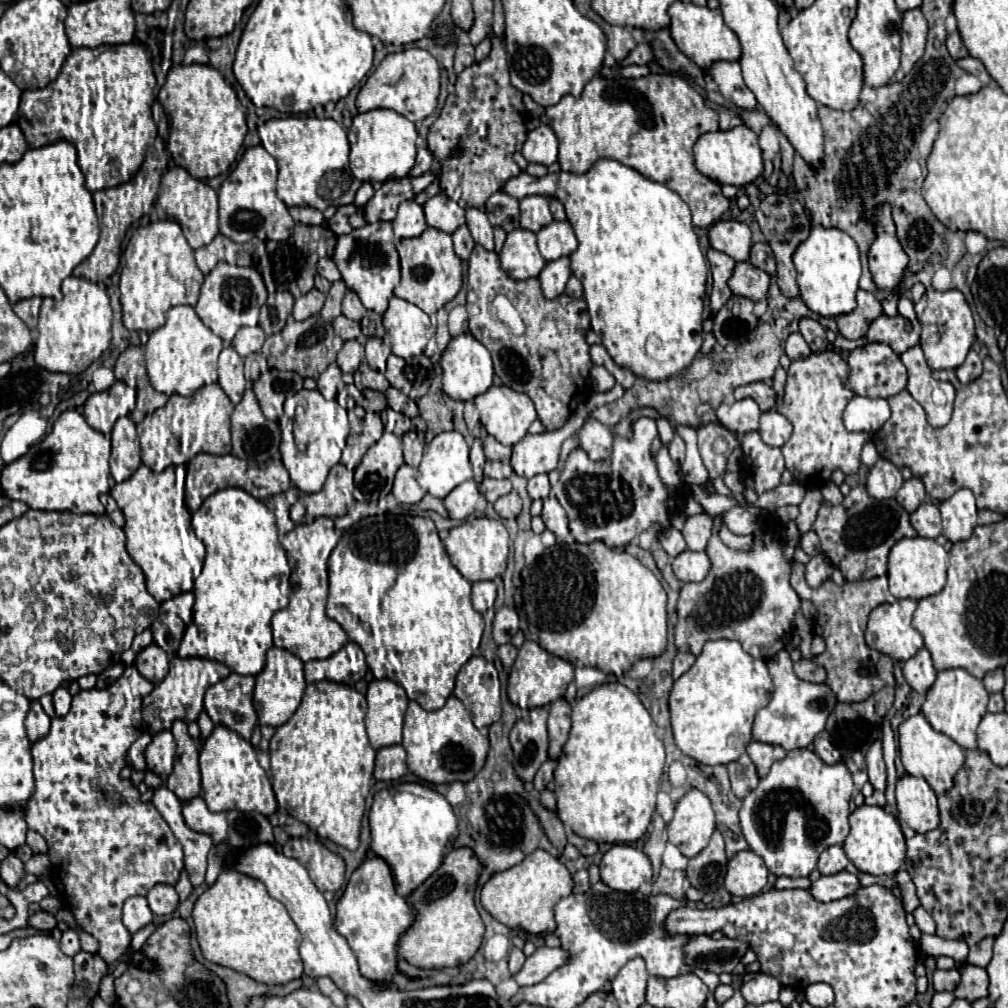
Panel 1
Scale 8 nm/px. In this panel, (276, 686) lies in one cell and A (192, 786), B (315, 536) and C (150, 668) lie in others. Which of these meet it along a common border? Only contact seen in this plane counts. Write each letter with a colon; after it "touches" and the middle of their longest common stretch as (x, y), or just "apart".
A: apart
B: touches (289, 651)
C: apart

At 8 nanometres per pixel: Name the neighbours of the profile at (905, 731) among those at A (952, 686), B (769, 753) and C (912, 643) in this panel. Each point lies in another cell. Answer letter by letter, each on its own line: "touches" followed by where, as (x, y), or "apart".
A: touches (941, 731)
B: apart
C: apart

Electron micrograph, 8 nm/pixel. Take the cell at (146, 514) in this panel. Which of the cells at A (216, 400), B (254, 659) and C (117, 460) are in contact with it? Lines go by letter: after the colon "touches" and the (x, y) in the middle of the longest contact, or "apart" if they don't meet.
A: touches (163, 469)
B: touches (204, 547)
C: touches (129, 477)

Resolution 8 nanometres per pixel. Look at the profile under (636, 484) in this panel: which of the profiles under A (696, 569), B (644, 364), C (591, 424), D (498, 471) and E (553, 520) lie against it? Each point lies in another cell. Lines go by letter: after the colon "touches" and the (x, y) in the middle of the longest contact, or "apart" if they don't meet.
A: apart
B: apart
C: touches (595, 459)
D: apart
E: touches (564, 511)

